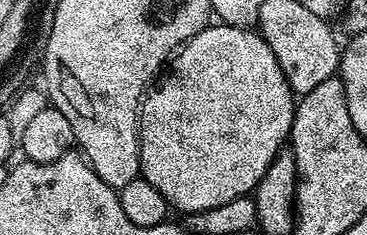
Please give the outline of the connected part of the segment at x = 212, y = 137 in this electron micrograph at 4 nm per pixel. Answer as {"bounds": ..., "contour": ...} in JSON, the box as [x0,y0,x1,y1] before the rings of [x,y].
{"bounds":[138,24,297,215],"contour":[[[209,24],[208,28],[203,29],[180,46],[175,56],[167,62],[166,68],[153,80],[148,92],[144,94],[138,118],[140,122],[140,176],[162,193],[173,210],[181,209],[181,214],[184,215],[222,207],[222,203],[230,203],[230,199],[249,196],[262,179],[262,175],[266,175],[266,167],[270,167],[270,163],[274,161],[274,155],[278,155],[278,151],[285,148],[286,142],[292,136],[296,102],[297,98],[286,83],[286,75],[282,67],[278,67],[278,59],[274,59],[274,51],[270,51],[270,47],[264,42],[259,32],[239,25]]]}

